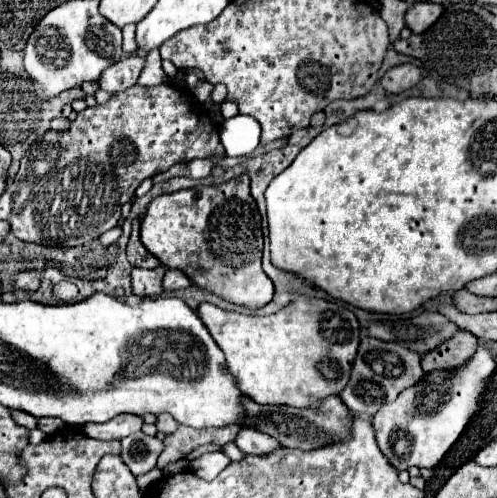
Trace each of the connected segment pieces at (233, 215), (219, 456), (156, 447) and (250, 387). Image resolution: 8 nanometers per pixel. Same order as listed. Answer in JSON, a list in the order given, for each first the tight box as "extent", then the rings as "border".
[{"extent":[142,175,274,309],"border":[[[248,175],[222,185],[192,187],[156,197],[142,219],[144,247],[168,269],[180,269],[200,289],[224,301],[258,309],[270,303],[274,285],[262,271],[262,225],[250,195]]]},{"extent":[190,451,232,481],"border":[[[216,451],[216,453],[204,453],[204,455],[196,457],[196,459],[192,459],[192,461],[190,461],[190,469],[192,469],[198,477],[210,481],[210,479],[214,479],[222,469],[226,469],[230,463],[232,463],[232,461],[230,461],[224,453]]]},{"extent":[122,431,164,477],"border":[[[142,431],[122,439],[122,461],[128,465],[134,477],[148,473],[156,467],[158,455],[162,453],[164,443],[156,437],[148,437]]]},{"extent":[198,295,360,409],"border":[[[302,295],[298,299],[300,301],[294,301],[288,307],[268,317],[250,317],[250,315],[230,313],[210,303],[204,303],[198,307],[198,315],[202,323],[206,325],[206,329],[210,331],[216,345],[224,351],[228,371],[236,375],[240,391],[246,393],[256,403],[290,405],[298,409],[318,407],[316,403],[322,403],[326,397],[340,395],[340,391],[350,381],[352,363],[360,345],[358,319],[354,317],[350,309],[340,307],[336,303],[330,303],[324,299],[306,299]]]}]

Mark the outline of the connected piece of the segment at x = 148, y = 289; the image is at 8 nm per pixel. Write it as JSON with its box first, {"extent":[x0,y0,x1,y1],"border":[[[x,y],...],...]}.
{"extent":[132,265,166,297],"border":[[[160,265],[158,269],[132,269],[132,289],[140,297],[154,297],[162,293],[162,277],[166,269]]]}

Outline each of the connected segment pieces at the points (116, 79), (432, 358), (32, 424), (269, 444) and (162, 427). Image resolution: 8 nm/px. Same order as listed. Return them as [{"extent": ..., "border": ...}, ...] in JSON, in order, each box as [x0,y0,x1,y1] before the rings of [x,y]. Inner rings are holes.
[{"extent":[98,55,144,93],"border":[[[130,55],[126,59],[120,59],[112,67],[108,67],[102,73],[98,83],[104,91],[112,91],[112,93],[126,91],[128,87],[136,85],[142,69],[144,69],[144,59],[138,57],[138,55]]]},{"extent":[422,331,478,373],"border":[[[458,331],[452,339],[422,357],[422,369],[426,373],[432,373],[434,369],[460,369],[476,353],[476,347],[478,337],[468,331]]]},{"extent":[10,410,38,430],"border":[[[10,410],[10,412],[14,421],[18,425],[24,426],[29,430],[37,428],[38,418],[28,413],[24,413],[24,411],[20,411],[20,410]]]},{"extent":[234,427,282,455],"border":[[[248,427],[238,433],[234,443],[246,455],[266,455],[266,453],[272,453],[274,449],[282,449],[282,445],[278,441],[274,441],[274,437],[266,437],[266,433],[258,433]]]},{"extent":[156,413,178,433],"border":[[[162,413],[162,415],[158,415],[158,423],[156,423],[156,427],[158,427],[158,431],[174,433],[176,427],[178,427],[178,423],[176,423],[174,417],[170,417],[168,413]]]}]

